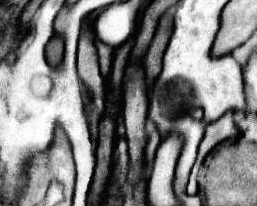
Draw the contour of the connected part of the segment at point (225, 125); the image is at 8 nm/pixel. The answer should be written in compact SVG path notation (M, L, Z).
M226 113L218 121L212 121L206 125L204 143L222 143L227 139L238 137L238 127L234 125L234 113Z

